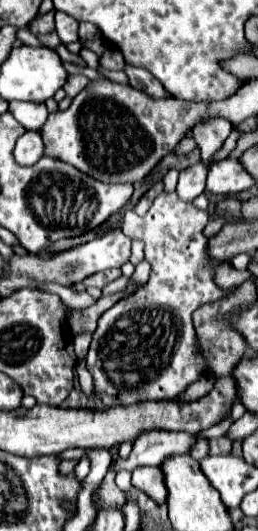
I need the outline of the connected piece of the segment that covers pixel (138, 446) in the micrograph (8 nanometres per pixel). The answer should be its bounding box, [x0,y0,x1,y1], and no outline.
[113,430,195,472]

